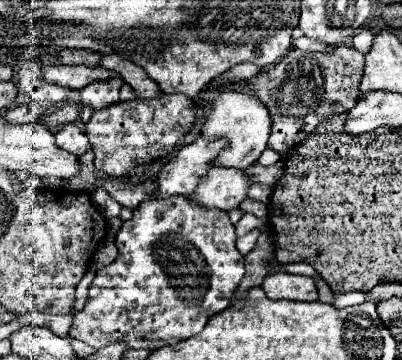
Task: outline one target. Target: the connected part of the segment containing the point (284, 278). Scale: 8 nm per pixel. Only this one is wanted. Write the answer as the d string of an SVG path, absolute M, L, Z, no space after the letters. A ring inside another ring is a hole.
M268 274L262 282L262 290L272 300L318 300L318 290L312 278L308 276L294 276L294 274Z

